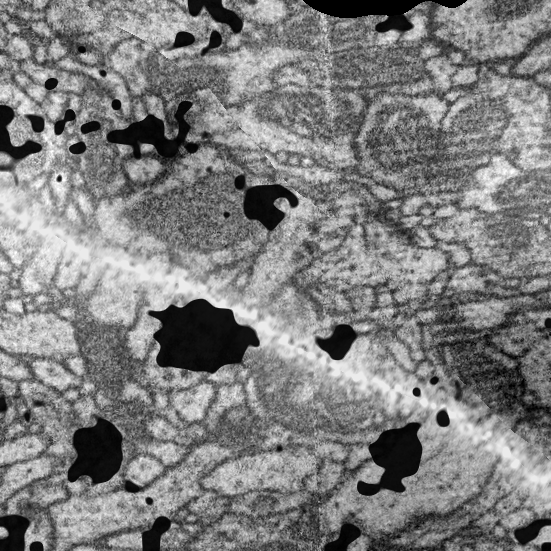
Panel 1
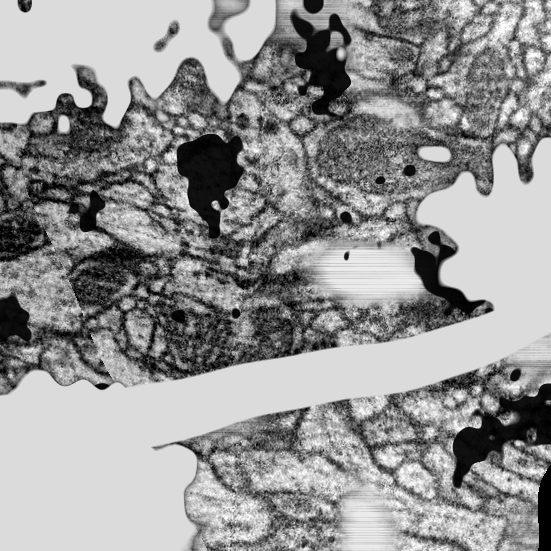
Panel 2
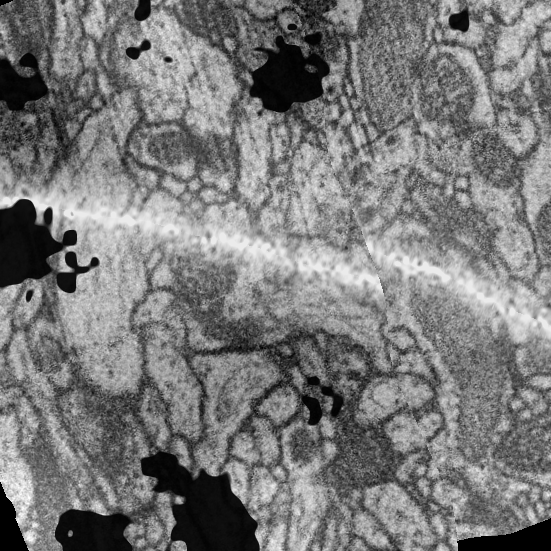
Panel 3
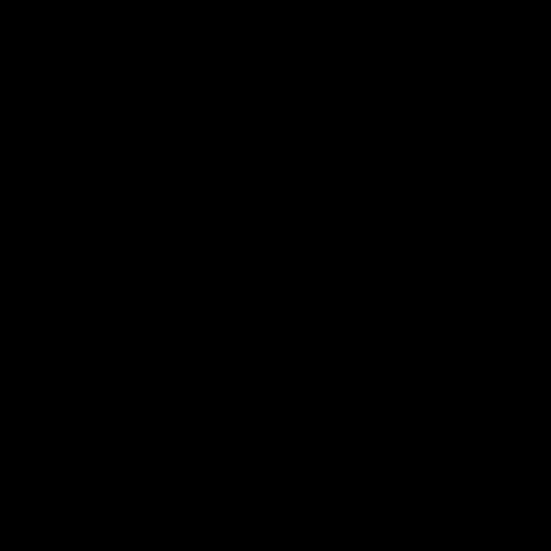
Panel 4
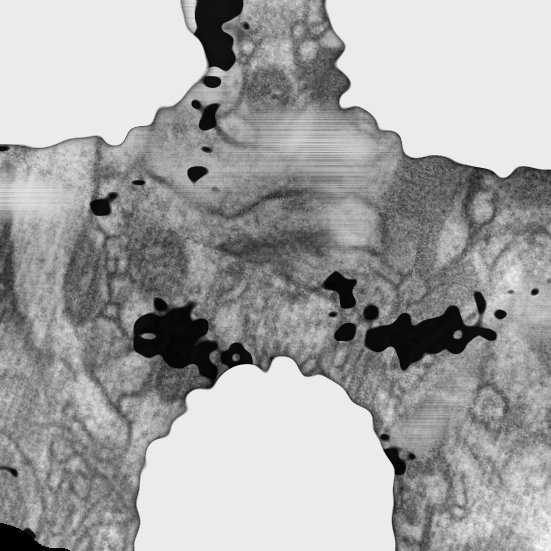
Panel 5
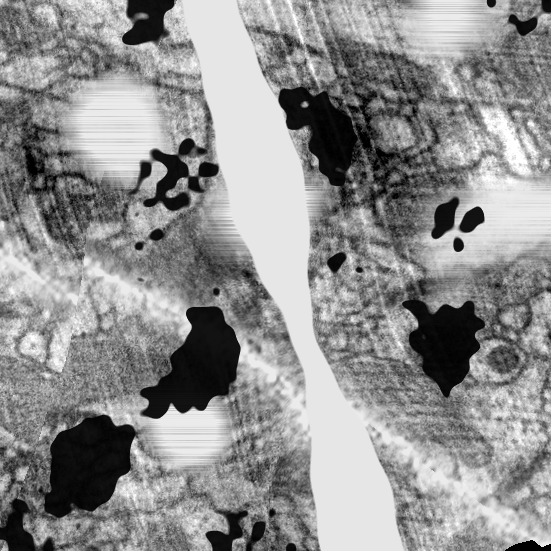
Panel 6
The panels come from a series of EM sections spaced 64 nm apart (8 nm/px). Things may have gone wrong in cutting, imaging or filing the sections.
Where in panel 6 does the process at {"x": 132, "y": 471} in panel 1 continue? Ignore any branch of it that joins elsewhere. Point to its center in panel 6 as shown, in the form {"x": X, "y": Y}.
{"x": 51, "y": 143}

